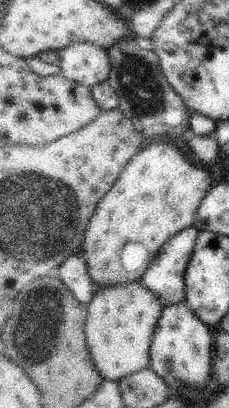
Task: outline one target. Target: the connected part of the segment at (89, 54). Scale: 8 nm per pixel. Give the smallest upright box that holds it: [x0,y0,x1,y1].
[60,42,113,89]

